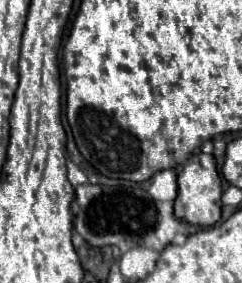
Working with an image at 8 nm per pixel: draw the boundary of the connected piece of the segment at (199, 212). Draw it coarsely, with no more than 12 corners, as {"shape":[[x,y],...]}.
{"shape":[[195,153],[177,177],[175,217],[211,227],[221,219],[215,159]]}

